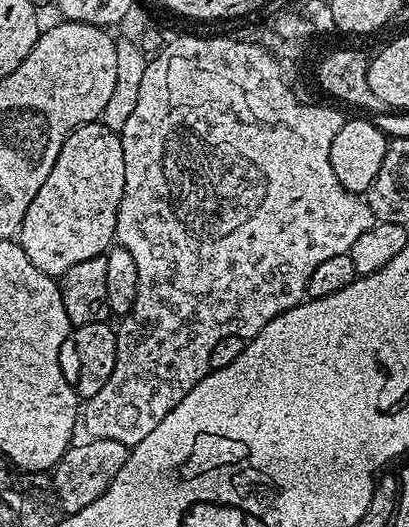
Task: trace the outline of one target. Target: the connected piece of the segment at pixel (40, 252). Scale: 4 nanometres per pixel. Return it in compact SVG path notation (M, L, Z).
M102 122L86 124L61 146L61 154L57 154L57 162L53 162L53 170L49 170L49 178L45 178L41 190L29 202L29 210L25 210L23 224L17 233L18 243L23 245L25 254L46 276L58 278L69 266L77 266L77 262L86 262L89 258L104 255L112 247L117 226L117 210L121 206L121 194L125 190L125 154L121 150L121 135L109 130Z

